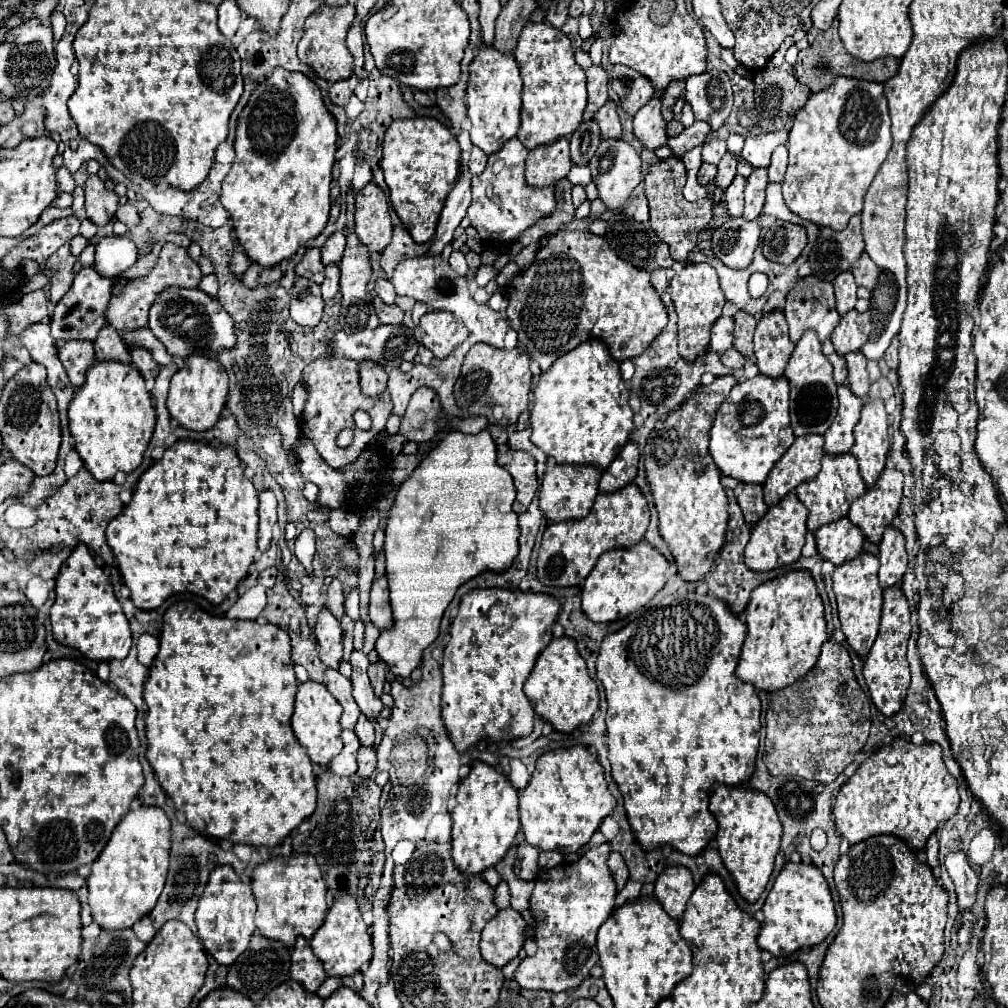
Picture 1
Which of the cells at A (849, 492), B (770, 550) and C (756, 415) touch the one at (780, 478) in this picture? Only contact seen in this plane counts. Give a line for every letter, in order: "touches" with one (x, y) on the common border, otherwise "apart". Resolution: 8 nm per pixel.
A: touches (814, 477)
B: touches (780, 499)
C: touches (778, 460)

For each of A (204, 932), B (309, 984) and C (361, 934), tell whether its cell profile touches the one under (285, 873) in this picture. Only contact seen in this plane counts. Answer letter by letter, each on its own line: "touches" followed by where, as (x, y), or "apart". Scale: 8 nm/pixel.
A: touches (256, 904)
B: touches (297, 938)
C: touches (321, 924)

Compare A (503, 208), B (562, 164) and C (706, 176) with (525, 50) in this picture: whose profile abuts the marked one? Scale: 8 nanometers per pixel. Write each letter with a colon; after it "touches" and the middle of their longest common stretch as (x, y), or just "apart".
A: touches (522, 143)
B: touches (548, 144)
C: apart

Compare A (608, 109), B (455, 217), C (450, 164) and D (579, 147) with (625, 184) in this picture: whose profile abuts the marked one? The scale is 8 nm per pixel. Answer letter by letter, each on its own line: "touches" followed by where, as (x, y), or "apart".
A: touches (611, 138)
B: apart
C: apart
D: touches (594, 152)

